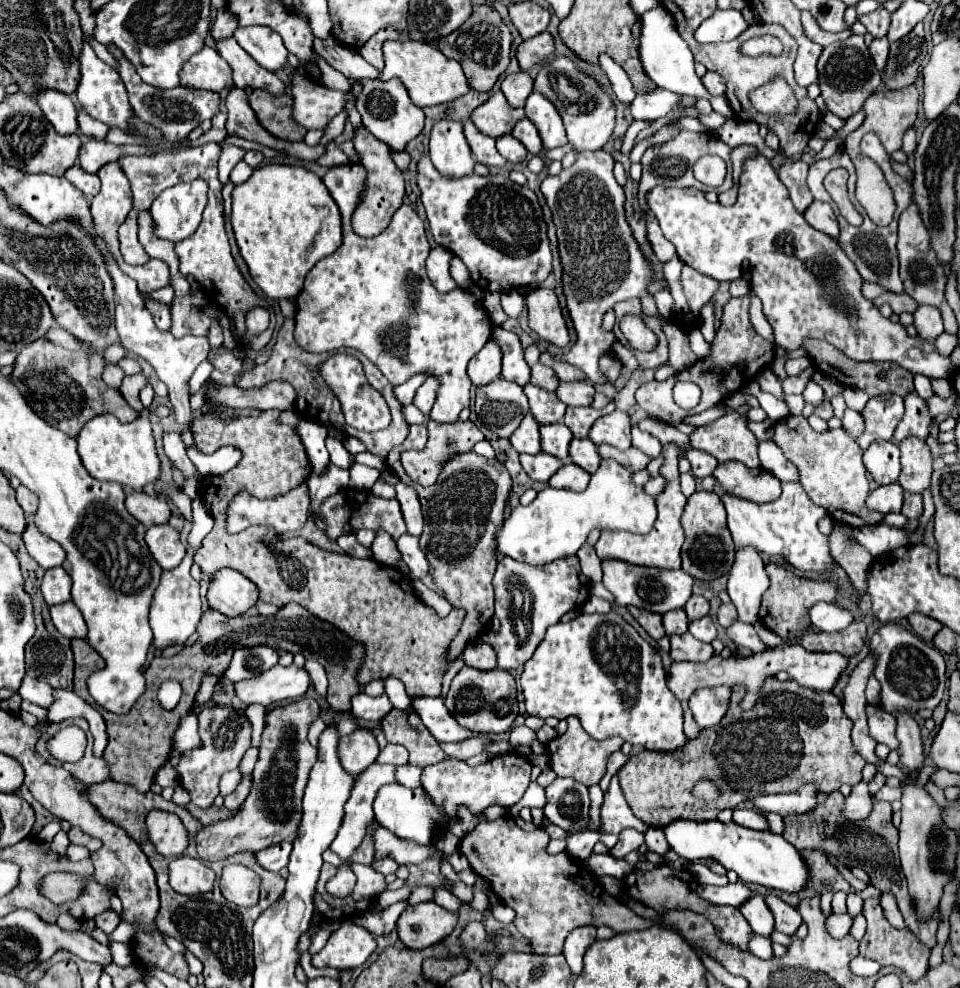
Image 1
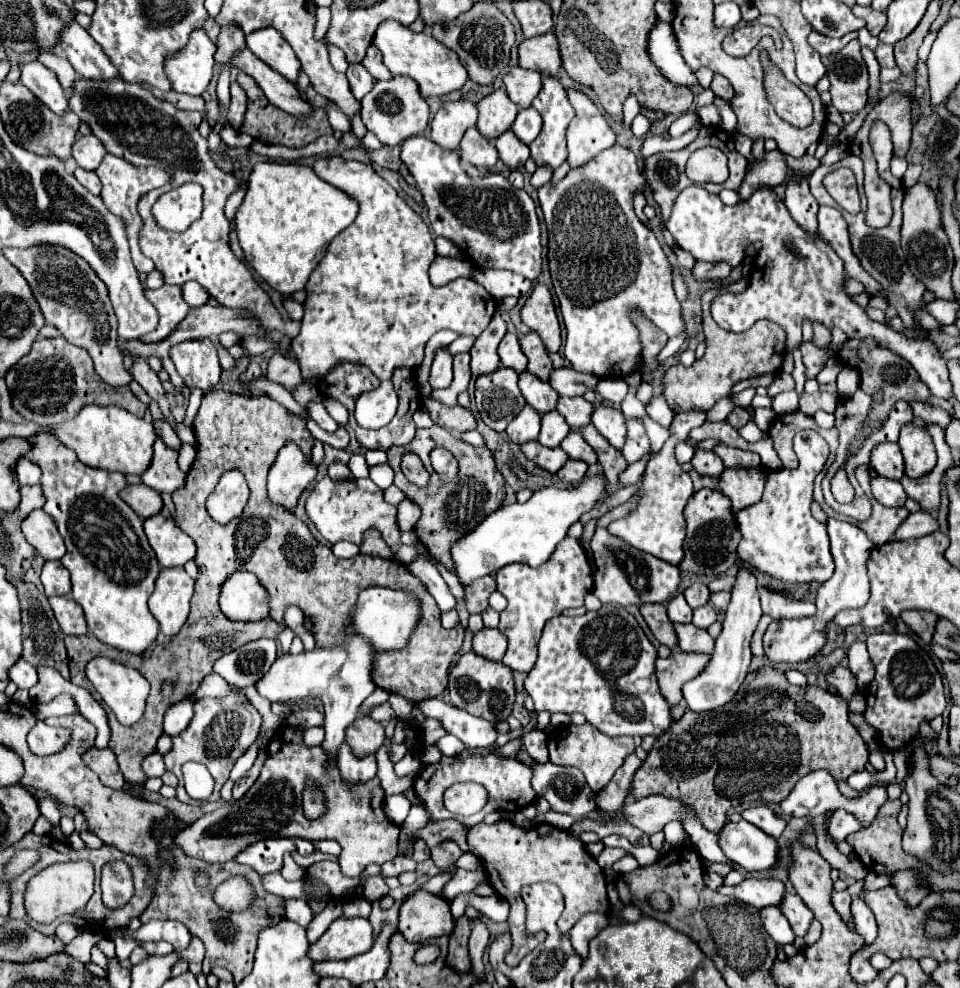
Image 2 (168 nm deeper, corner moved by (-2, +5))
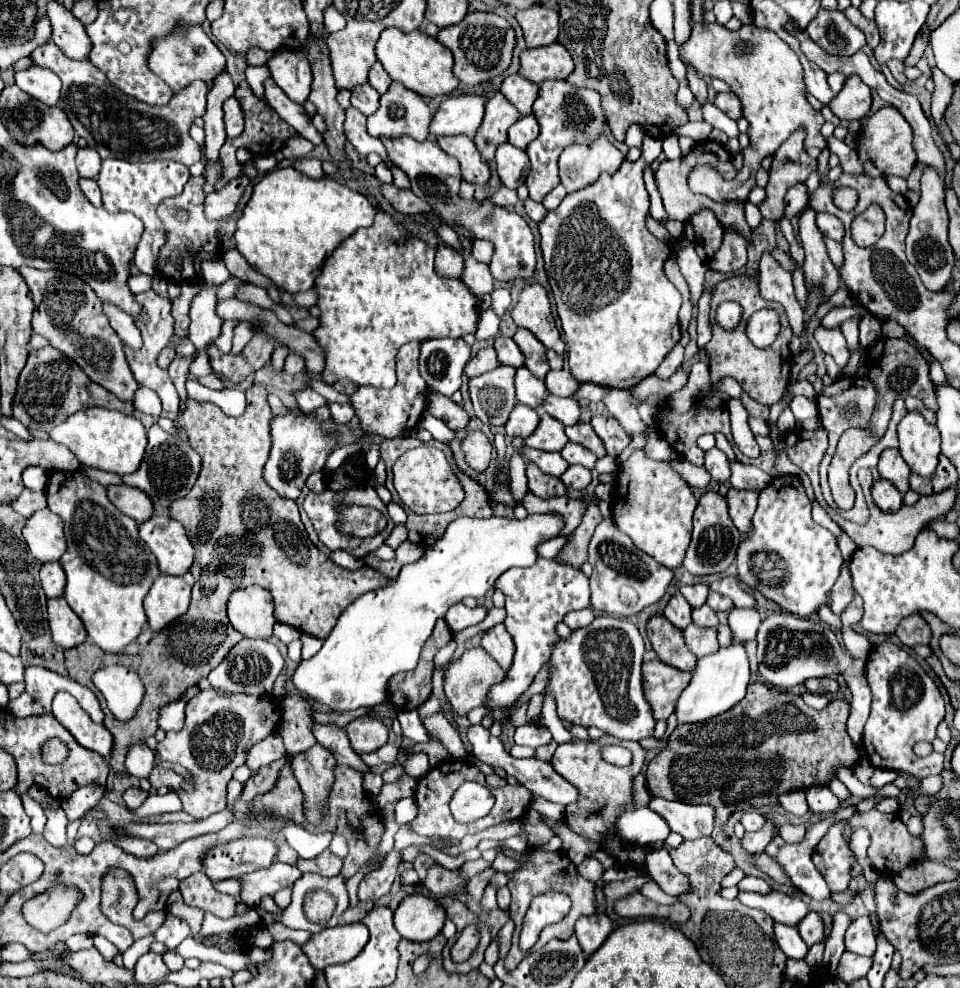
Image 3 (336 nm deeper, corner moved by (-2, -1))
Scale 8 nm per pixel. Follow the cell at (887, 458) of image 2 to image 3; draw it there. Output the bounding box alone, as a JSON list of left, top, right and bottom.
[879,449,909,493]

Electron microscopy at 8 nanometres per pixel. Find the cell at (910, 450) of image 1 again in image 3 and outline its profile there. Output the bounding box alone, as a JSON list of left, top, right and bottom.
[899,413,939,477]

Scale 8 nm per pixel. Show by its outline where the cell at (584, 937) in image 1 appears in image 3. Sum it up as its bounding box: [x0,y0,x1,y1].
[575,915,613,955]

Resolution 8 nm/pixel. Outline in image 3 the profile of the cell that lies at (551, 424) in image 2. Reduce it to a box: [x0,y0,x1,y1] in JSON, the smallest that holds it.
[525,415,569,451]

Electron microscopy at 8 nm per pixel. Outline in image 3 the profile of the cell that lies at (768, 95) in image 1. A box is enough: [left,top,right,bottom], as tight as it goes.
[759,131,817,219]

